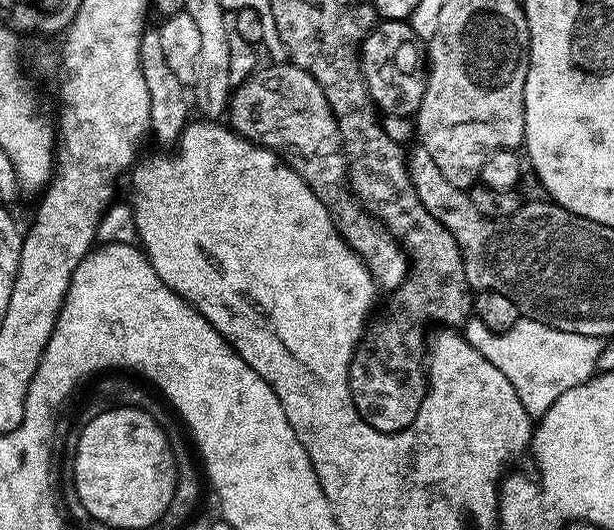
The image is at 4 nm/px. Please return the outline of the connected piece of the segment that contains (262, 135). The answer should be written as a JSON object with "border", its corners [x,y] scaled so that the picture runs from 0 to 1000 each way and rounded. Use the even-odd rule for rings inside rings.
{"border":[[[441,117],[440,126],[422,125],[414,140],[404,143],[397,155],[379,166],[371,204],[371,232],[386,255],[394,255],[404,266],[433,277],[446,287],[454,300],[467,308],[497,345],[505,351],[508,364],[521,372],[521,379],[537,398],[547,432],[560,447],[564,460],[577,472],[593,492],[599,515],[606,515],[609,536],[624,551],[640,553],[660,530],[668,515],[668,491],[661,487],[655,460],[621,417],[611,413],[588,383],[583,381],[575,360],[570,358],[567,336],[567,309],[564,292],[557,285],[557,260],[547,221],[534,198],[534,183],[515,160],[515,153],[495,130],[464,119]]]}

